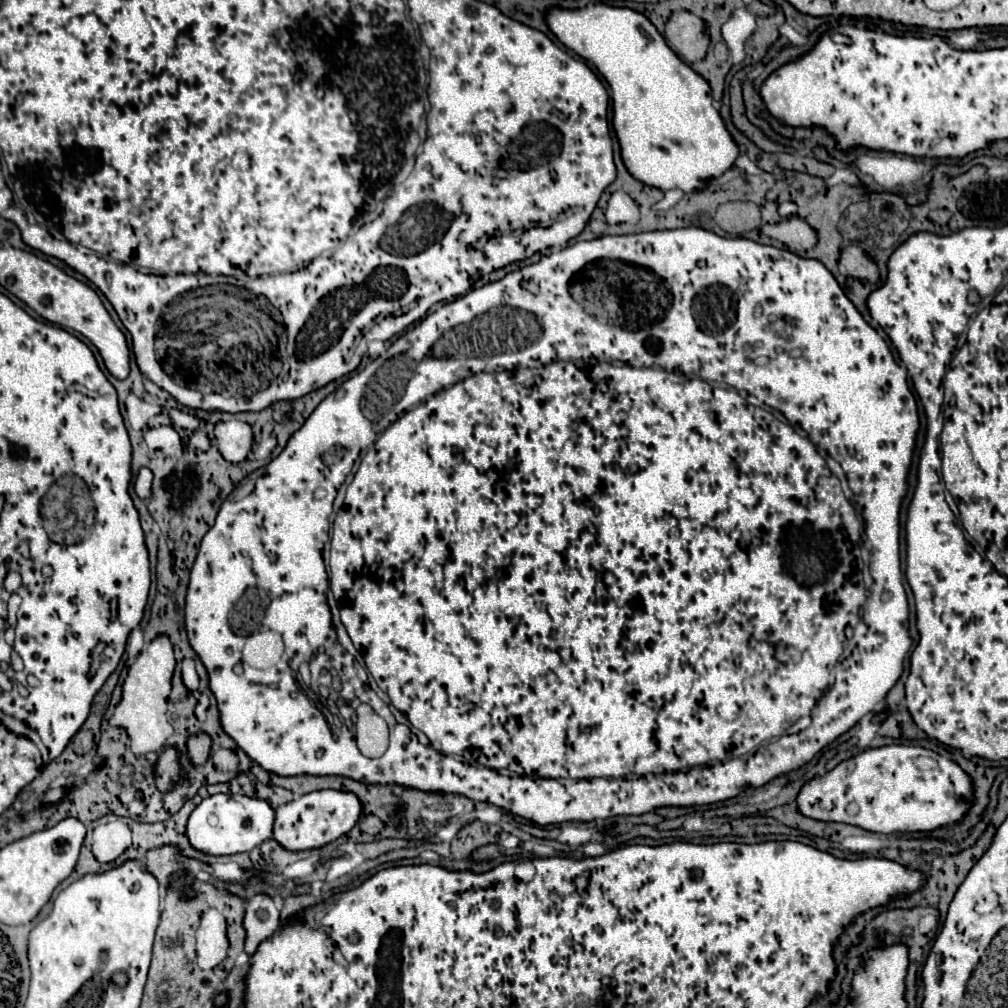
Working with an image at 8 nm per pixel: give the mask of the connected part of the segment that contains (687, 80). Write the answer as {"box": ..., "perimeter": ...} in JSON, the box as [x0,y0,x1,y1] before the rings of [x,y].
{"box":[548,4,740,192],"perimeter":[[[606,4],[582,10],[556,8],[556,12],[548,16],[548,26],[566,48],[574,50],[606,78],[612,90],[612,126],[622,148],[624,166],[636,180],[658,190],[680,188],[694,192],[704,188],[708,180],[720,178],[736,162],[740,154],[738,144],[730,136],[720,112],[712,106],[708,82],[668,48],[646,16],[630,8],[612,8]]]}

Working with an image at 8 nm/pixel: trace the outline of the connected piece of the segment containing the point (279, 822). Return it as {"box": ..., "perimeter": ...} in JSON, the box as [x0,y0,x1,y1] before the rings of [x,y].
{"box":[274,790,362,850],"perimeter":[[[316,790],[294,798],[292,802],[276,808],[274,840],[286,850],[312,850],[322,848],[336,838],[348,834],[362,814],[362,802],[354,792],[344,790]]]}

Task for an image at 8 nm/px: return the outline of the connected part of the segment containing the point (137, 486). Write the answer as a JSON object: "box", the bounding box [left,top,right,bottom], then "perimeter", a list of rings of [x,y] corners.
{"box":[134,468,152,500],"perimeter":[[[142,468],[136,476],[136,482],[134,482],[134,490],[136,494],[142,498],[142,500],[150,500],[152,498],[152,472],[148,468]]]}

